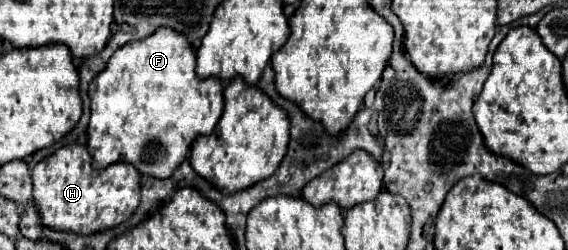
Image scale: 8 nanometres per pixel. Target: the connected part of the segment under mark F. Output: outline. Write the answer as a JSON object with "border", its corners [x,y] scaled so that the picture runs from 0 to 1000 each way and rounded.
{"border":[[[278,112],[268,144],[254,152],[254,160],[243,160],[243,168],[232,168],[232,176],[222,176],[215,184],[190,248],[187,280],[180,280],[180,296],[173,296],[173,312],[165,312],[165,328],[158,328],[158,360],[155,360],[155,384],[158,384],[158,496],[155,496],[155,608],[162,624],[162,656],[169,680],[183,680],[187,664],[194,656],[204,656],[204,648],[225,648],[232,664],[239,664],[239,680],[254,704],[268,704],[268,712],[278,712],[278,720],[292,720],[306,696],[306,680],[327,640],[331,624],[331,600],[335,600],[335,576],[349,552],[349,544],[366,544],[377,528],[380,496],[384,496],[384,472],[391,464],[391,440],[394,440],[394,384],[391,384],[391,336],[380,320],[380,312],[349,312],[345,304],[345,224],[335,192],[335,176],[327,168],[327,152],[320,152],[320,136],[306,136],[306,120],[299,112]]]}

